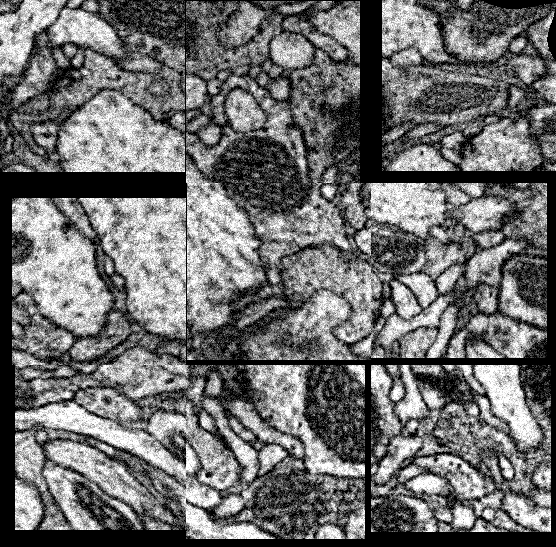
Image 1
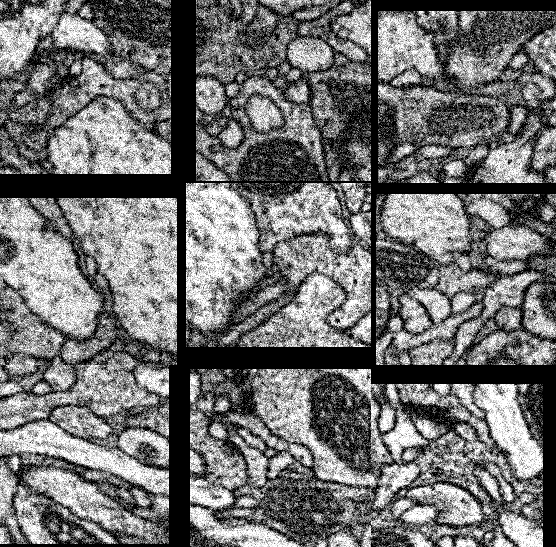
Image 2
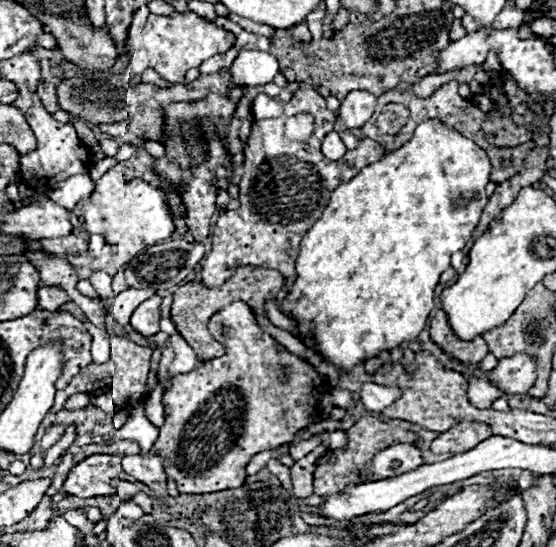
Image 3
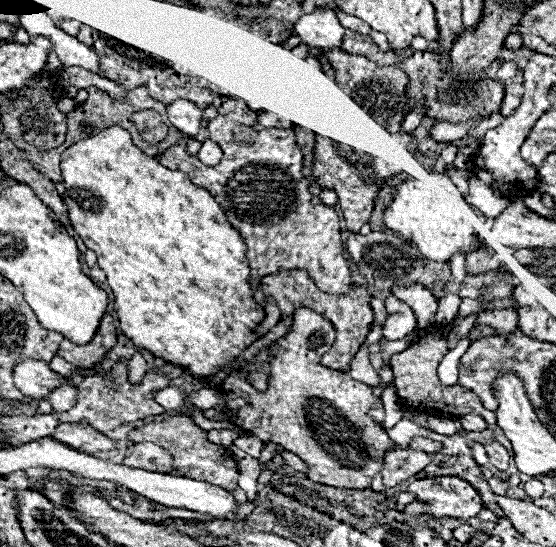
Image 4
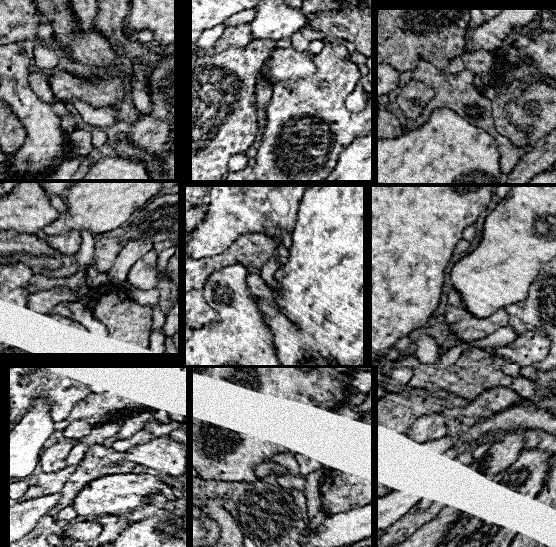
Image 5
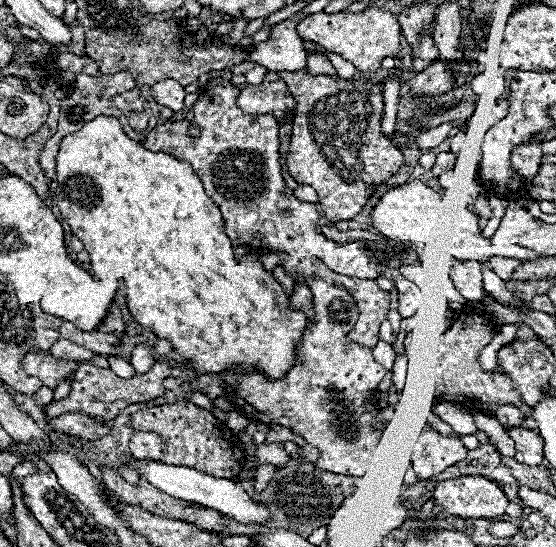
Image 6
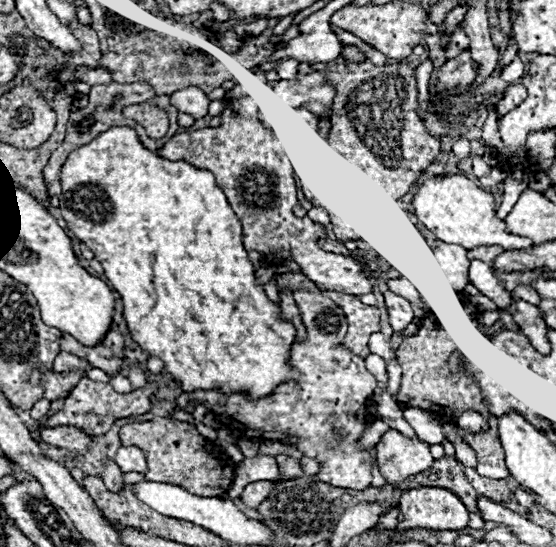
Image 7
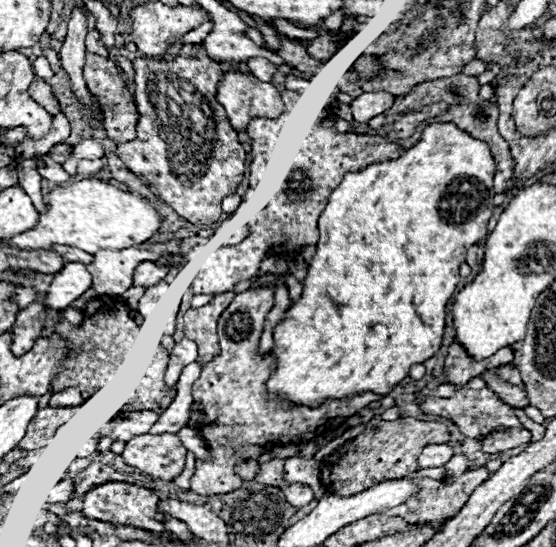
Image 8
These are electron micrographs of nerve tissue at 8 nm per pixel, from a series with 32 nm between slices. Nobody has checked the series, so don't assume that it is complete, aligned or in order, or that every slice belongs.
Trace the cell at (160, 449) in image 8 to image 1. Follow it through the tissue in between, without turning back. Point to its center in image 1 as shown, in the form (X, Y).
(401, 448)

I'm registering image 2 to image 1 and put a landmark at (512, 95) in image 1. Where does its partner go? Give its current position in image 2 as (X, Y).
(515, 116)

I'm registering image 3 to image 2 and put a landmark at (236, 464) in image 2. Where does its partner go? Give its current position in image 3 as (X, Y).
(323, 471)

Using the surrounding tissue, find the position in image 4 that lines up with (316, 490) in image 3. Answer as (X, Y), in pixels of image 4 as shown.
(236, 484)

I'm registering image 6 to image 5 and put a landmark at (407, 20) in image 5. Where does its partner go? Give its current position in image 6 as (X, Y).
(145, 30)

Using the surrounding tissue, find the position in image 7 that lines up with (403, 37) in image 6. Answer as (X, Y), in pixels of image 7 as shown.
(433, 24)

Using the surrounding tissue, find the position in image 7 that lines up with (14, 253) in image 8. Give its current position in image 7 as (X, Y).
(537, 256)

